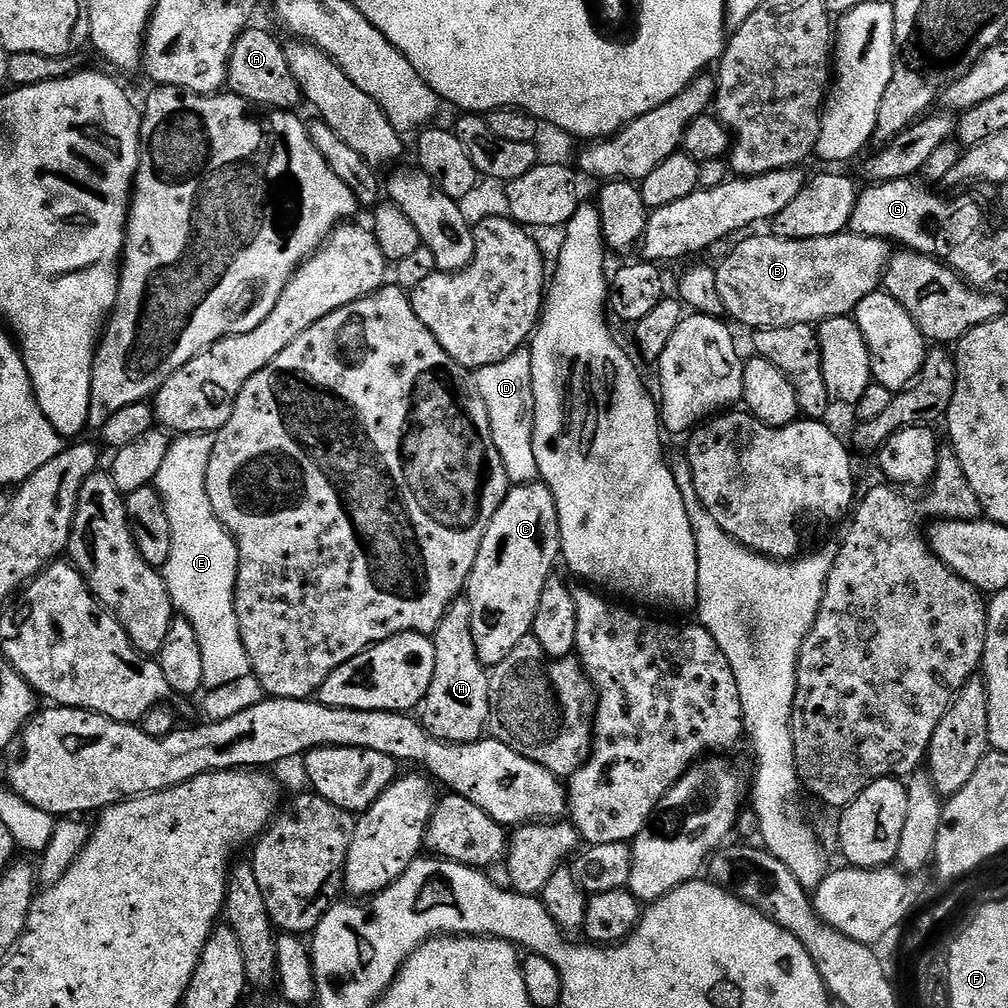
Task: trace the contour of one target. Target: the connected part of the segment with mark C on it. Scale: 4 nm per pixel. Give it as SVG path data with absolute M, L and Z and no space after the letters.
M543 482L509 487L508 497L498 506L494 518L490 518L490 526L486 526L466 589L474 650L478 650L485 669L495 668L531 633L542 586L553 575L552 563L560 559L560 527L554 494Z

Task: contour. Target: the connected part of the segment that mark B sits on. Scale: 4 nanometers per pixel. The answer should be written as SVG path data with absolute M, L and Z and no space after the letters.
M845 230L830 238L813 240L787 240L771 234L747 236L718 264L716 282L725 313L729 317L732 315L738 323L745 324L748 330L795 324L816 326L822 320L855 313L858 302L862 302L866 294L881 287L884 266L894 251L893 245L887 240L879 240L873 236L856 236L851 230Z

